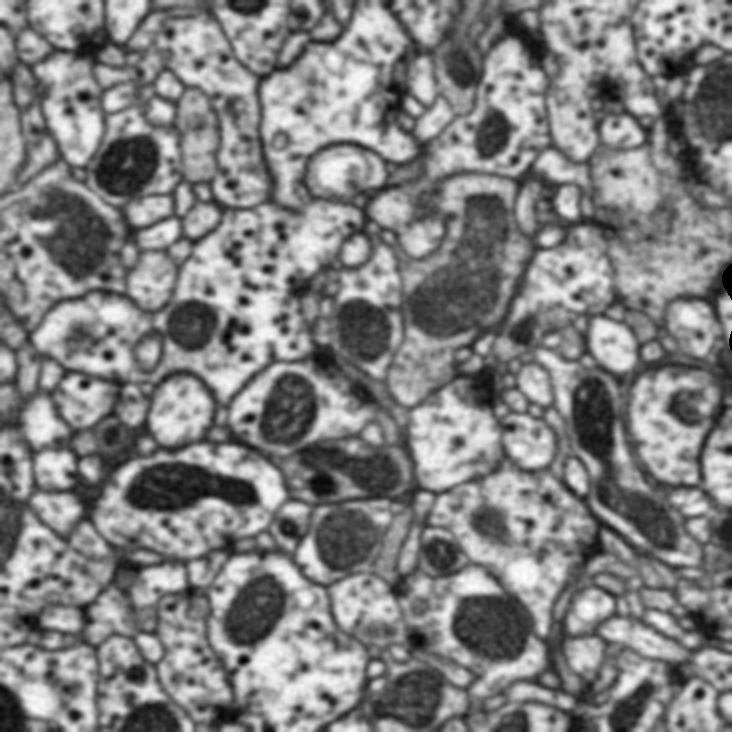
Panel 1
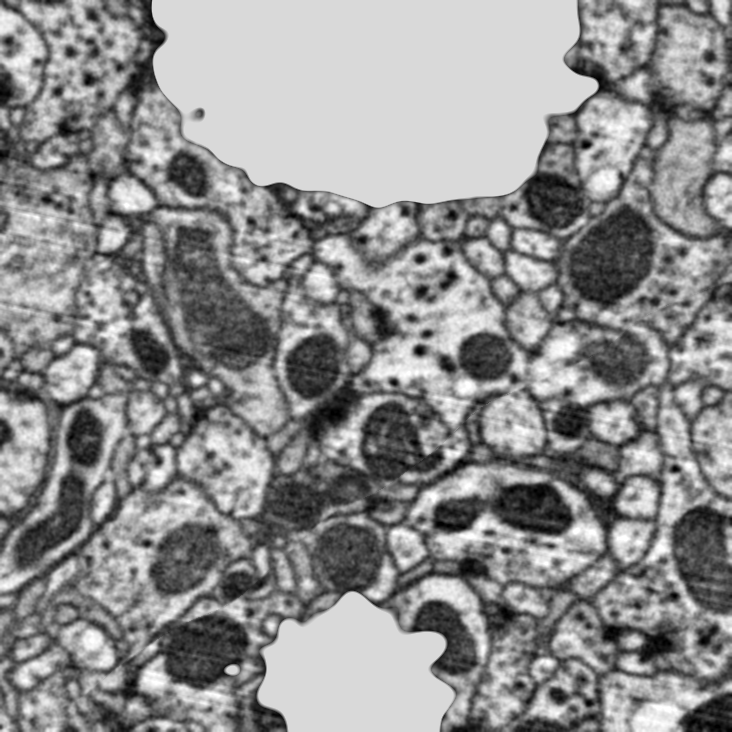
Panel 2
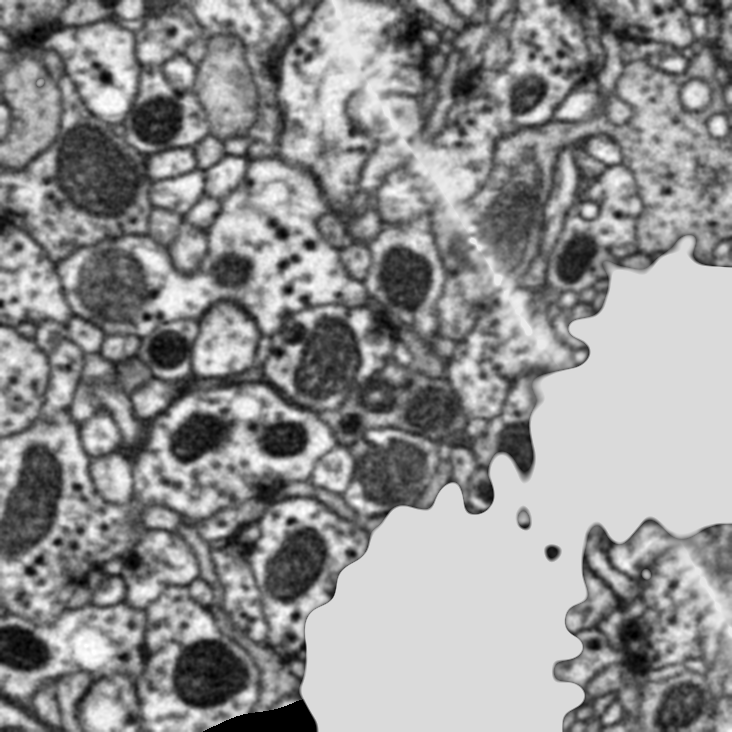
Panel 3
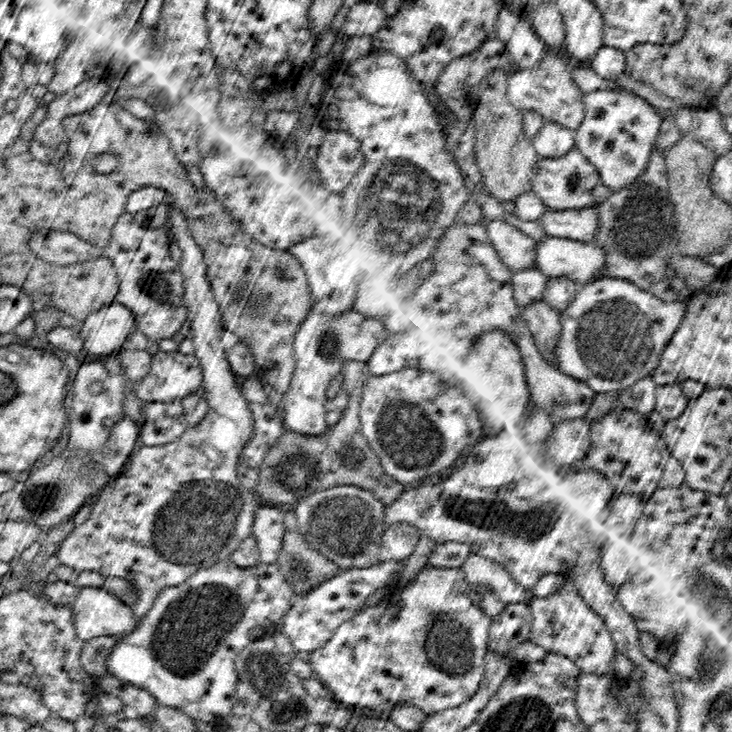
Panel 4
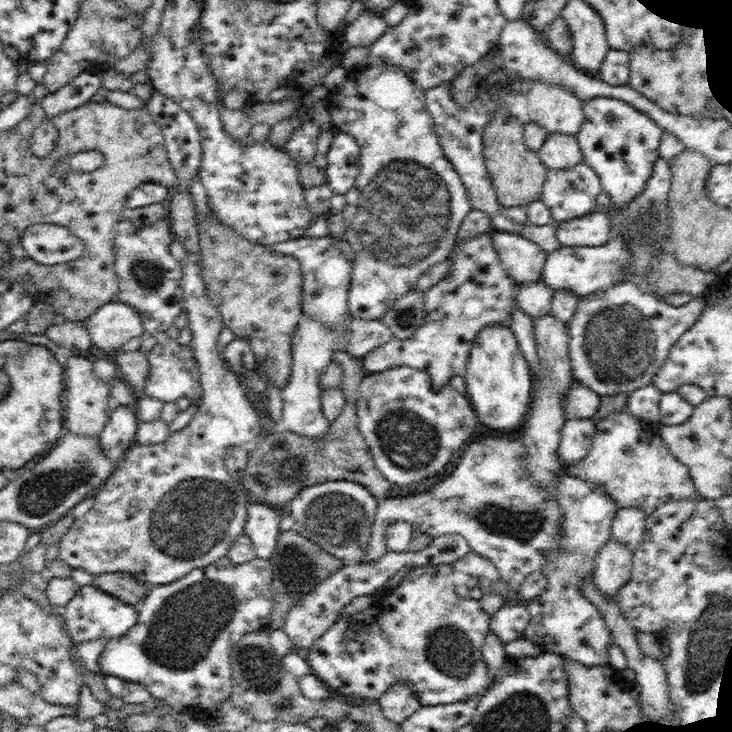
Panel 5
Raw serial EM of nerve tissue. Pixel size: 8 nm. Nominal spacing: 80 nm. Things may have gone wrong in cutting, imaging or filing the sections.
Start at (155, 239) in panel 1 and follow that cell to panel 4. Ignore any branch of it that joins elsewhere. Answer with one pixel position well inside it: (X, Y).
(557, 257)

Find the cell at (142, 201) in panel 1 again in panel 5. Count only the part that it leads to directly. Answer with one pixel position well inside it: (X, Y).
(593, 230)

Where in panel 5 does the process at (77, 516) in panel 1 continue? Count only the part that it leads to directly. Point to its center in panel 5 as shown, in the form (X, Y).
(613, 566)

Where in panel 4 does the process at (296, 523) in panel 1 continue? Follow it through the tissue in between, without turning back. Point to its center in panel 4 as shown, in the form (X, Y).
(400, 538)

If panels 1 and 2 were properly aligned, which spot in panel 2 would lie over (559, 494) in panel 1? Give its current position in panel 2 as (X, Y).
(119, 523)

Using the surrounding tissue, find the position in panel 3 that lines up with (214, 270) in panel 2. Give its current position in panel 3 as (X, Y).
(504, 184)

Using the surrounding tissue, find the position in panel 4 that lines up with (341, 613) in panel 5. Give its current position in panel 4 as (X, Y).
(345, 617)

